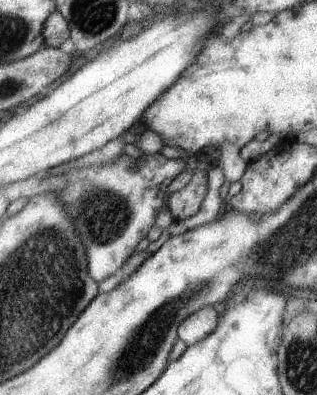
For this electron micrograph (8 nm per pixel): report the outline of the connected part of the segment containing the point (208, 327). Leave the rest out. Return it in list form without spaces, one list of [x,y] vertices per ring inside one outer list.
[[[204,306],[181,323],[178,328],[178,338],[183,340],[187,346],[195,344],[217,328],[219,319],[213,306]]]

